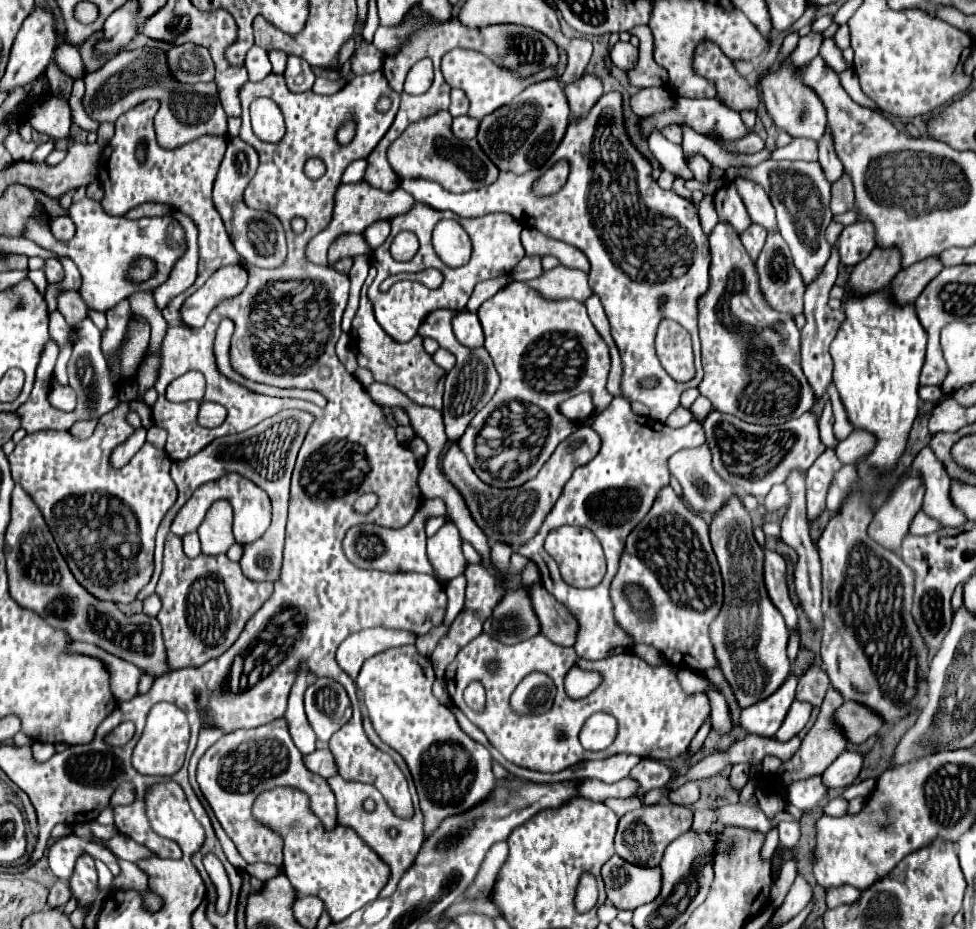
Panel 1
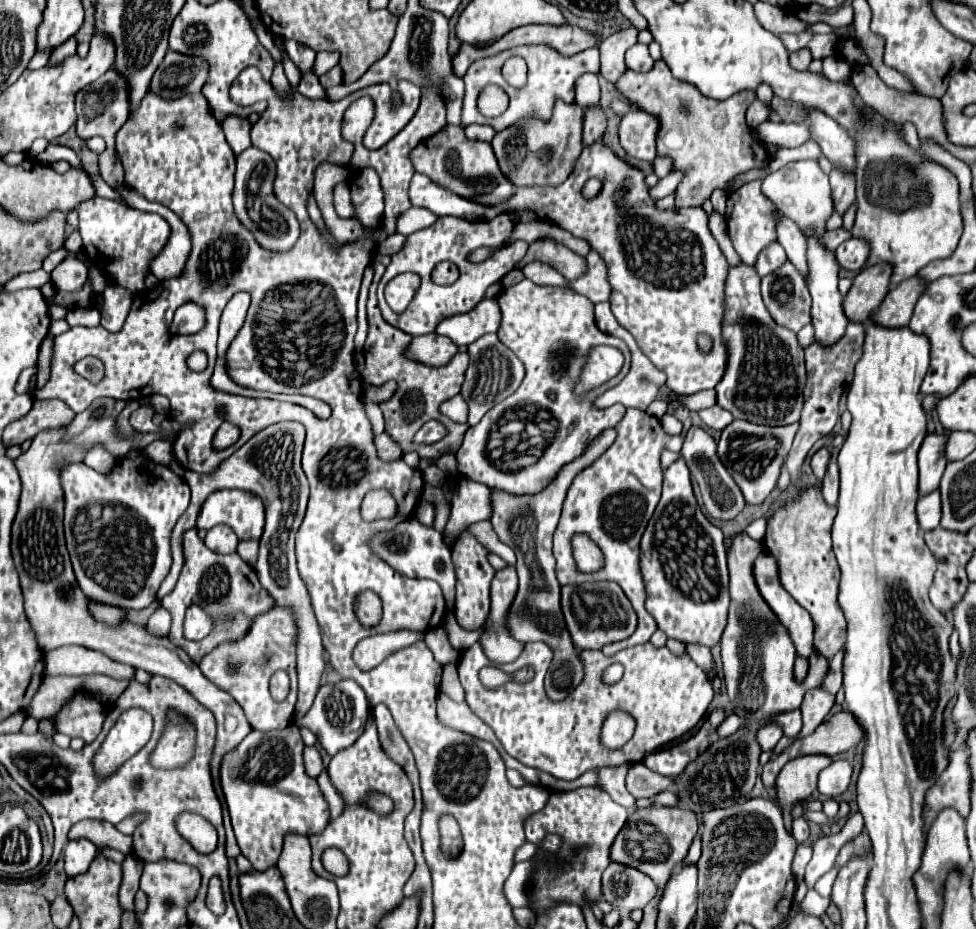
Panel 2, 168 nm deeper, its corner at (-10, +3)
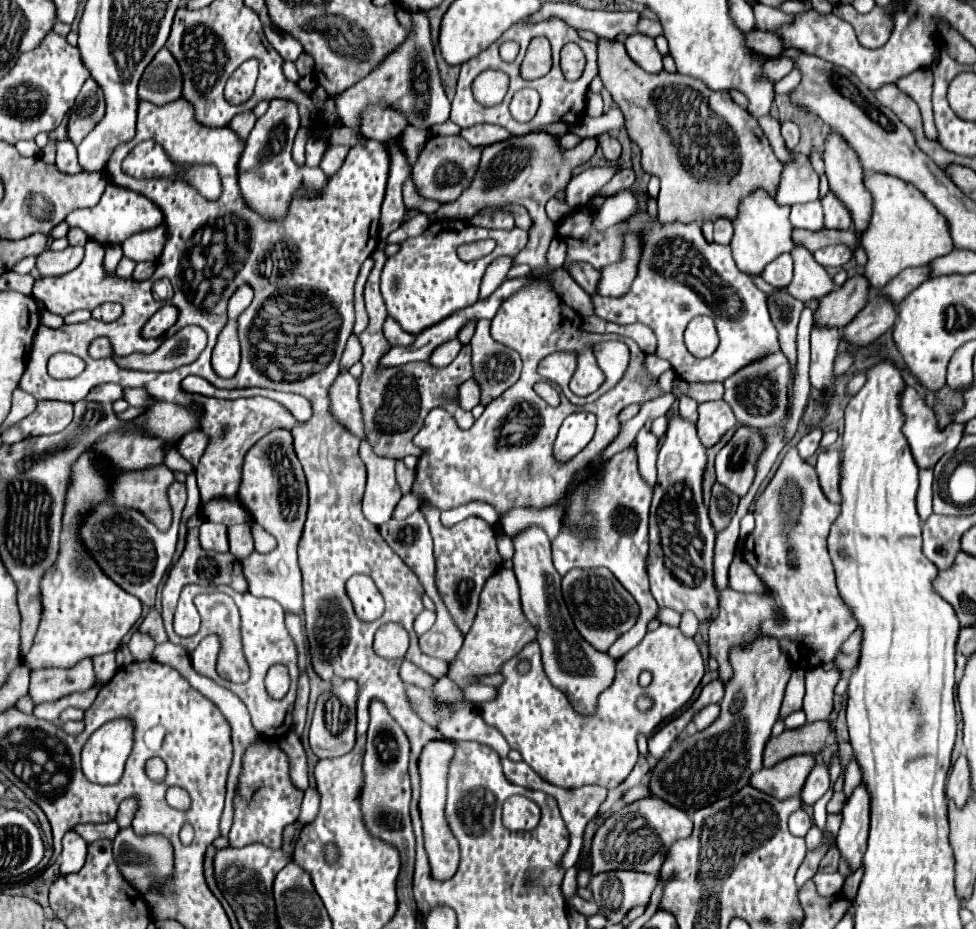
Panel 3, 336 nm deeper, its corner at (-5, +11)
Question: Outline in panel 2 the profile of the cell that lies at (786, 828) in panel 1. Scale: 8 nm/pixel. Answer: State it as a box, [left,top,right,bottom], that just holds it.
[792,818,810,844]

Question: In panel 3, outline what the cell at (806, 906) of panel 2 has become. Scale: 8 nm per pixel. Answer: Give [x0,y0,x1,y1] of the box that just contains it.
[813,872,843,896]

